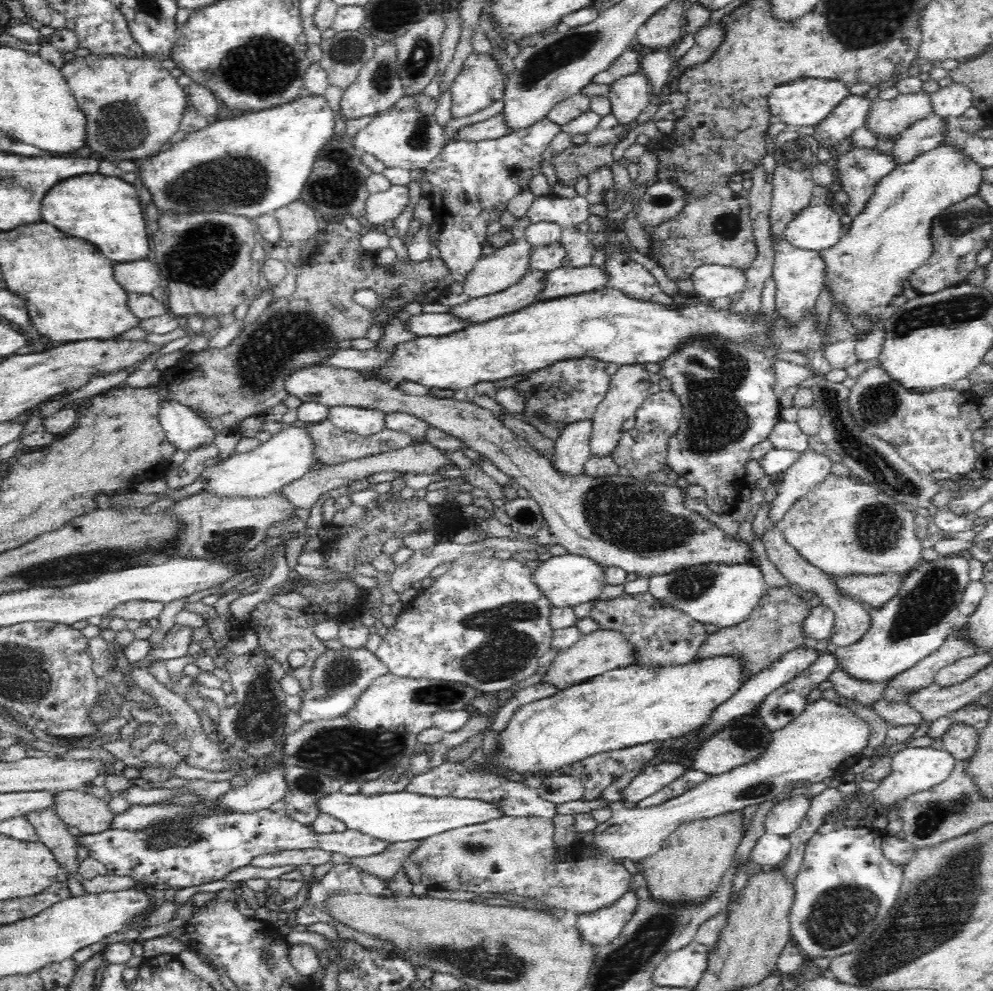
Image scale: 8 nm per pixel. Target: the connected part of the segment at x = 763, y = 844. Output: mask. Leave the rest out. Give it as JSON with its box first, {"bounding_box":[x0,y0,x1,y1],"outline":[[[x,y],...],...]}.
{"bounding_box":[752,834,791,868],"outline":[[[764,834],[758,838],[752,850],[752,861],[763,868],[776,867],[789,856],[791,841],[789,836]]]}

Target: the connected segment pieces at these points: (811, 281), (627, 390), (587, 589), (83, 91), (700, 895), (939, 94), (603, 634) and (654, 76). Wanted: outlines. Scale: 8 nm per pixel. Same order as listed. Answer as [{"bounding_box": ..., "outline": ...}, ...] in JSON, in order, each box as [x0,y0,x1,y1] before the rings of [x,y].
[{"bounding_box":[772,237,828,318],"outline":[[[784,237],[775,238],[774,250],[776,254],[772,277],[777,288],[775,306],[786,317],[794,318],[802,309],[816,305],[819,292],[826,285],[826,272],[828,272],[826,261],[822,258],[822,251],[798,248],[786,241]]]},{"bounding_box":[590,364,652,455],"outline":[[[646,364],[618,365],[616,373],[611,376],[605,397],[597,406],[595,415],[592,418],[592,421],[594,421],[594,430],[590,440],[592,453],[608,455],[615,447],[622,433],[622,423],[628,418],[635,417],[638,407],[649,395],[648,388],[650,388],[650,384],[652,384],[652,380],[650,380],[650,371],[648,371]]]},{"bounding_box":[536,554,607,606],"outline":[[[562,554],[552,556],[542,562],[536,569],[536,583],[546,592],[552,600],[553,606],[578,606],[593,601],[603,592],[607,585],[605,566],[592,560],[587,555]]]},{"bounding_box":[60,55,188,164],"outline":[[[89,55],[76,58],[60,70],[66,78],[67,86],[76,100],[80,113],[84,115],[84,146],[88,152],[96,154],[100,161],[107,160],[118,164],[121,160],[138,160],[150,158],[160,153],[160,148],[180,131],[179,122],[184,108],[188,106],[186,89],[180,87],[168,70],[157,59],[144,58],[134,61],[123,56],[106,56],[98,58]]]},{"bounding_box":[642,810,746,901],"outline":[[[742,810],[728,811],[715,817],[700,817],[683,822],[675,834],[664,844],[656,854],[653,854],[642,865],[646,884],[654,897],[668,901],[699,901],[707,897],[721,881],[722,875],[731,865],[735,850],[740,846],[745,836],[744,822],[746,812]]]},{"bounding_box":[932,81,972,118],"outline":[[[953,81],[932,94],[933,111],[943,116],[959,118],[972,106],[972,98],[972,90],[966,84]]]},{"bounding_box":[543,629,639,689],"outline":[[[598,629],[582,638],[568,648],[561,649],[546,672],[543,682],[548,682],[558,689],[568,689],[604,674],[609,670],[621,669],[636,664],[639,654],[636,645],[618,630]]]},{"bounding_box":[641,47,674,97],"outline":[[[674,47],[670,49],[658,49],[648,52],[641,63],[643,73],[652,83],[653,97],[660,97],[665,92],[663,91],[667,79],[672,71],[672,56]]]}]

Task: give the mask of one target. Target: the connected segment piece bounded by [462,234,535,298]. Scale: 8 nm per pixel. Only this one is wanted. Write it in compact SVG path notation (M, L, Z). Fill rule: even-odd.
M524 234L519 239L510 239L492 254L483 255L462 284L463 292L476 298L512 286L530 270L534 248Z

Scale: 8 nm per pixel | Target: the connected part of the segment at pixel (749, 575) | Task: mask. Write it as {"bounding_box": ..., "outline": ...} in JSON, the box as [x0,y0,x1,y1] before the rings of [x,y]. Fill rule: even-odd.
{"bounding_box":[648,564,767,627],"outline":[[[704,564],[653,577],[648,592],[666,606],[682,610],[697,622],[728,627],[746,620],[760,603],[767,588],[758,565]]]}

